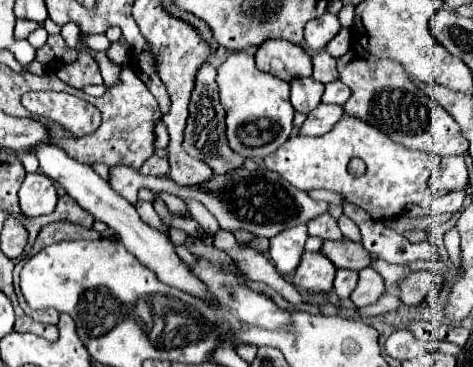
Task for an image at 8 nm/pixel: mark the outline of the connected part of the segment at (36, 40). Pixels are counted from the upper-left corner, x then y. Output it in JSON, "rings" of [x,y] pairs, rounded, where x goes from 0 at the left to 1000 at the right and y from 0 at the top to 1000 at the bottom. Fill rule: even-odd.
{"rings":[[[85,68],[72,90],[63,90],[59,95],[59,117],[72,128],[72,134],[80,134],[80,128],[89,128],[89,123],[97,123],[97,106],[101,106],[101,90],[97,90],[97,79]]]}

